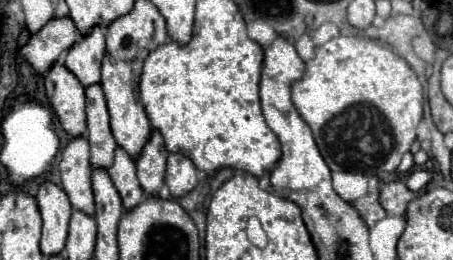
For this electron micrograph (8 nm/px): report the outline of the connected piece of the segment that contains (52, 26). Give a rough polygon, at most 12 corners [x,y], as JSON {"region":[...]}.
{"region":[[71,18],[49,20],[21,48],[45,74],[79,38]]}

